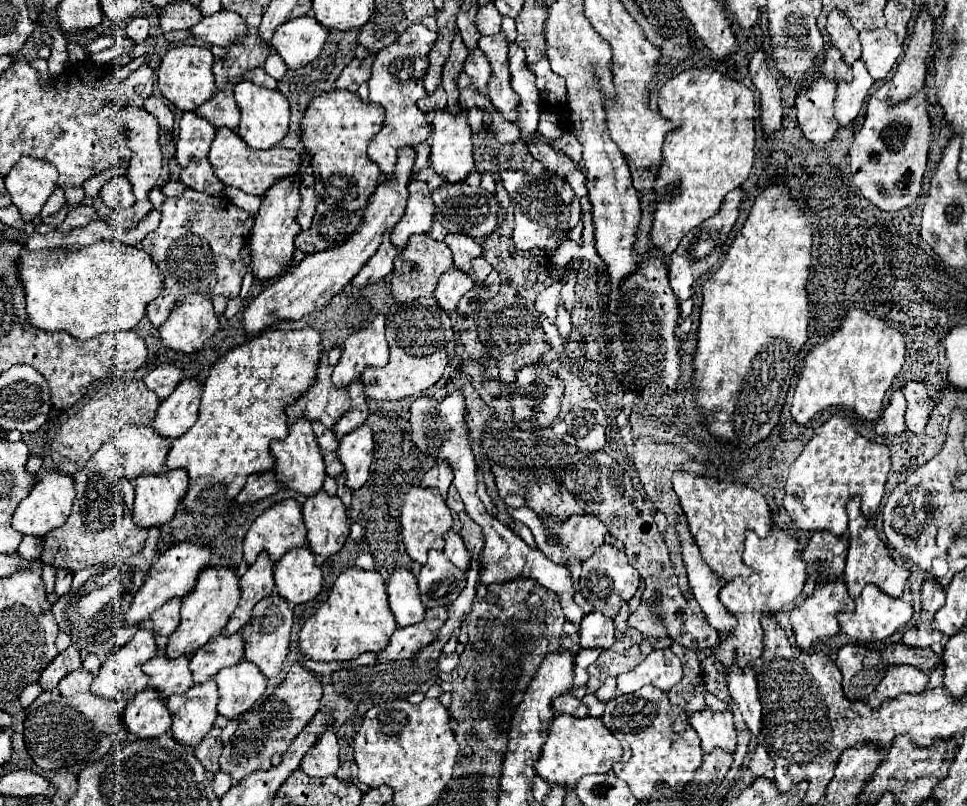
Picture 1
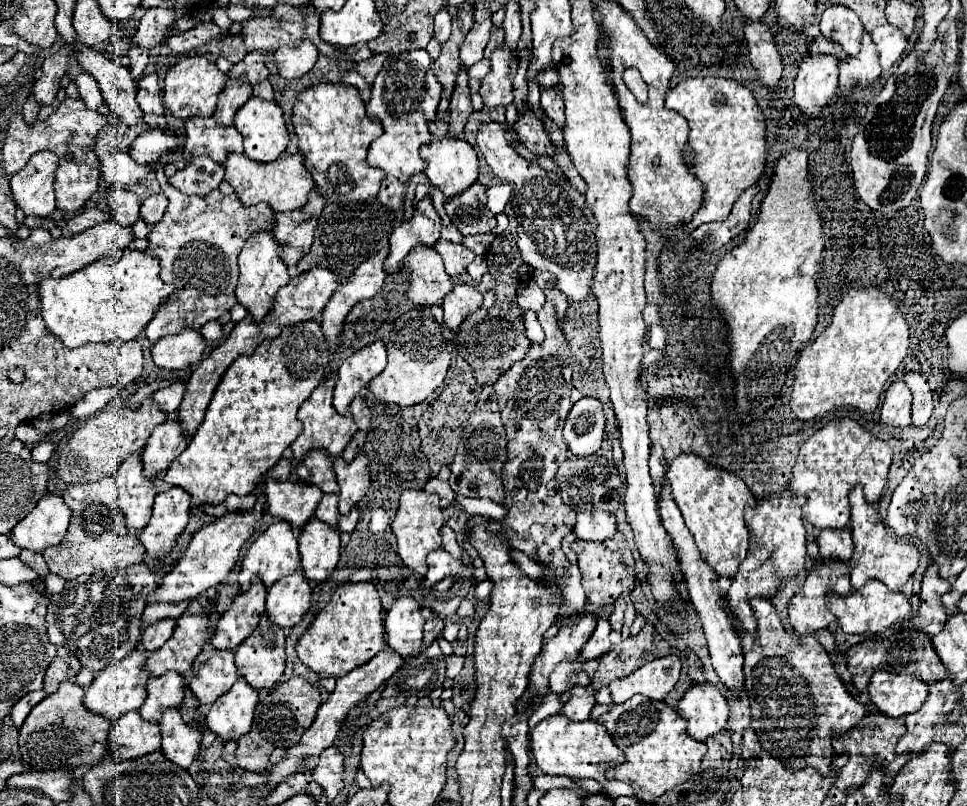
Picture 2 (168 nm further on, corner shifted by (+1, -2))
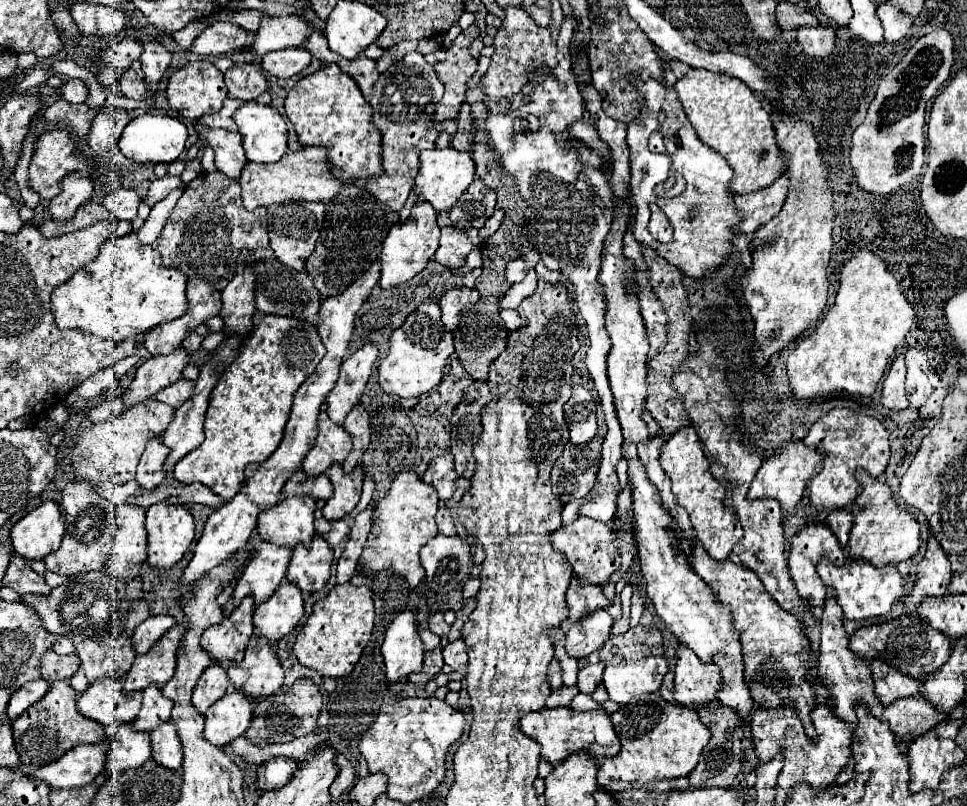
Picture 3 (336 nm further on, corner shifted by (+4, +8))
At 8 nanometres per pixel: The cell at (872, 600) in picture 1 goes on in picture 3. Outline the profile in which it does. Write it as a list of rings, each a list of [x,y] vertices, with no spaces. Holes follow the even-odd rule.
[[[821,561],[817,565],[817,573],[827,587],[835,589],[835,593],[837,593],[835,599],[841,605],[845,619],[851,619],[851,621],[885,615],[885,613],[889,613],[891,605],[903,595],[903,579],[895,565],[877,569],[867,561],[847,561],[845,565],[835,567],[827,561]]]

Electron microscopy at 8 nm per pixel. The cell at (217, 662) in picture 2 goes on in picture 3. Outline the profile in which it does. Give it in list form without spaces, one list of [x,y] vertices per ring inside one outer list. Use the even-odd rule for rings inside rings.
[[[211,661],[209,669],[205,669],[205,673],[201,675],[201,681],[197,681],[197,685],[193,687],[191,701],[199,709],[199,713],[205,715],[209,705],[213,705],[219,697],[225,695],[227,687],[229,687],[229,677],[225,673],[225,667],[217,665],[217,661]]]

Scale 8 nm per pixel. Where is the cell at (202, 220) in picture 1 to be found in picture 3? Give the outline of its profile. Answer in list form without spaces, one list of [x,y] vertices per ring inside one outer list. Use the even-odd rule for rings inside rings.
[[[219,171],[203,173],[203,175],[195,177],[191,183],[187,183],[187,187],[183,189],[183,195],[179,197],[173,213],[169,215],[167,225],[163,227],[161,235],[153,243],[153,249],[161,253],[165,267],[175,267],[187,275],[187,279],[189,279],[187,281],[187,311],[185,311],[185,315],[181,315],[181,319],[167,321],[165,325],[157,325],[157,329],[151,329],[149,333],[145,333],[145,347],[151,355],[173,351],[177,345],[181,345],[181,341],[187,335],[191,335],[195,331],[197,325],[207,323],[211,317],[219,315],[221,305],[223,305],[221,303],[221,291],[235,277],[237,259],[241,255],[241,249],[245,249],[245,247],[251,249],[253,257],[259,257],[259,259],[269,259],[273,255],[273,251],[269,247],[269,233],[267,233],[267,209],[257,207],[255,211],[247,211],[241,205],[239,183],[229,181]]]

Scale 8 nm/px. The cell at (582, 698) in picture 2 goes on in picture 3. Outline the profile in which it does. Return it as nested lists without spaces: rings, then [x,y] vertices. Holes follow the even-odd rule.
[[[591,663],[591,665],[583,667],[577,675],[579,693],[591,695],[597,689],[597,685],[601,683],[601,675],[603,675],[603,665],[601,663]]]

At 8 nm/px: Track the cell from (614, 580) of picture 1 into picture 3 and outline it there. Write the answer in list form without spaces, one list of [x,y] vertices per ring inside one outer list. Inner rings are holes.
[[[577,517],[577,521],[573,521],[571,525],[559,527],[551,535],[551,543],[553,543],[553,547],[559,547],[567,555],[567,561],[573,565],[573,571],[581,579],[589,581],[591,585],[605,585],[609,581],[609,577],[621,565],[619,545],[613,537],[611,523],[601,523],[601,521],[595,521],[591,517]]]

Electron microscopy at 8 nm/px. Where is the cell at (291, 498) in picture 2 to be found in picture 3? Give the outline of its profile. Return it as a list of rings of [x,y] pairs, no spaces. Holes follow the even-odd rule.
[[[287,497],[285,501],[261,511],[259,535],[265,541],[293,549],[297,543],[311,545],[315,533],[315,505],[313,497]]]

